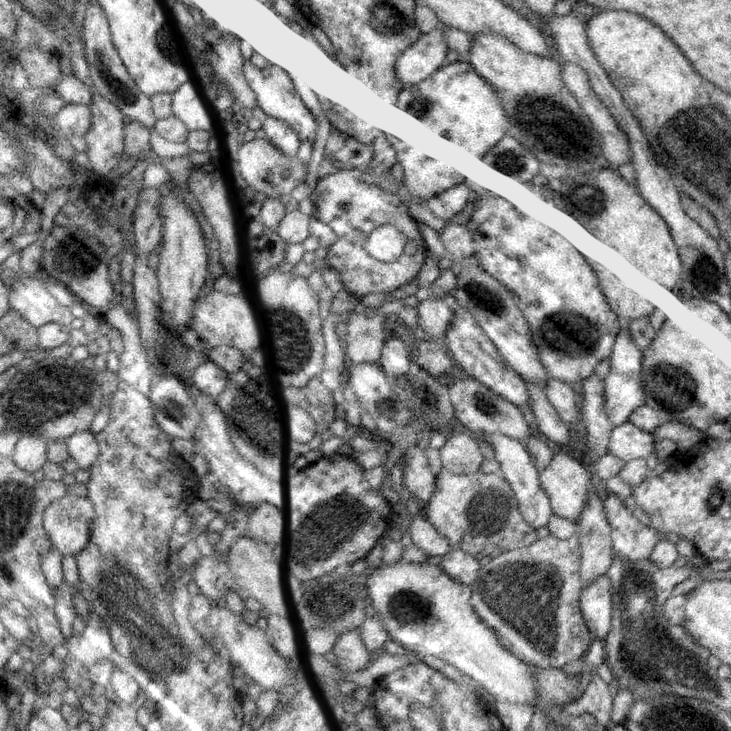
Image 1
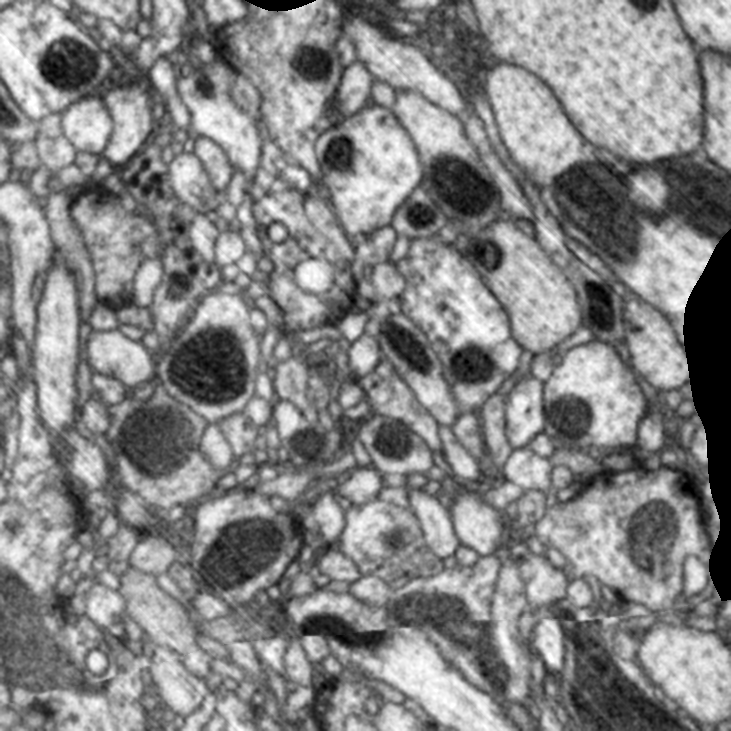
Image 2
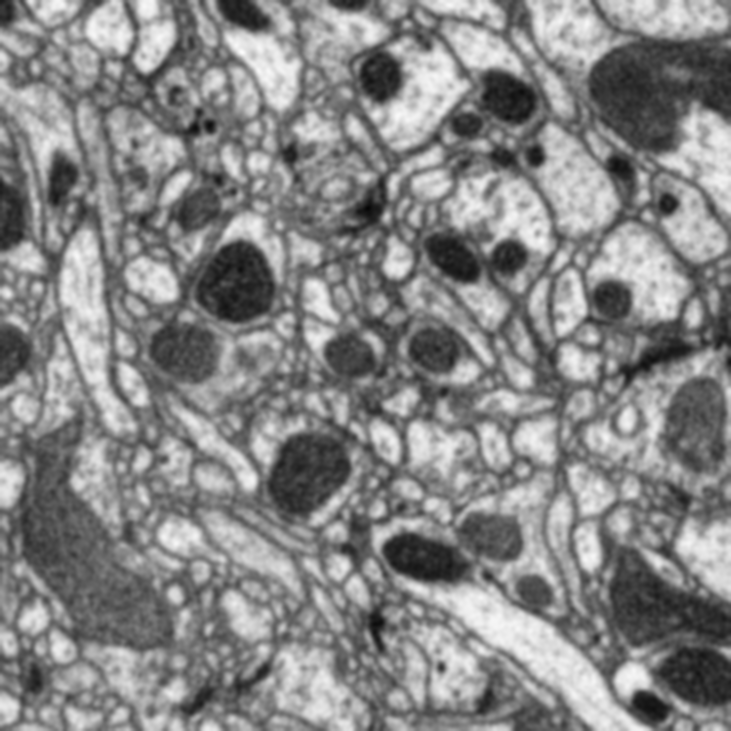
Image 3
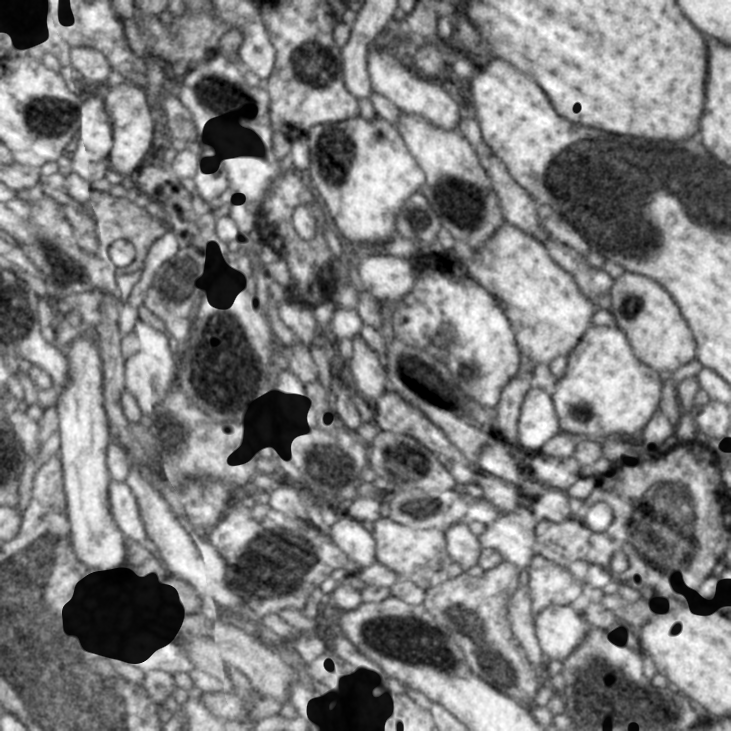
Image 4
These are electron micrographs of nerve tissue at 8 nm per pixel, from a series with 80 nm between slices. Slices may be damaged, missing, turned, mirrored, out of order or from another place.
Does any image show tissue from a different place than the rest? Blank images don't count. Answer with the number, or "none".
none

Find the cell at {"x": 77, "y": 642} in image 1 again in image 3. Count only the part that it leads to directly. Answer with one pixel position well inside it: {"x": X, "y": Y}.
{"x": 32, "y": 617}

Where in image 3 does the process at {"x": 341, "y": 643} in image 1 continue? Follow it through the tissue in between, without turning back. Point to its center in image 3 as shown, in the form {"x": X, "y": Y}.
{"x": 355, "y": 589}

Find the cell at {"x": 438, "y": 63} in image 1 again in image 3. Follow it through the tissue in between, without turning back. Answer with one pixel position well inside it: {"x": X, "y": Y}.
{"x": 394, "y": 4}

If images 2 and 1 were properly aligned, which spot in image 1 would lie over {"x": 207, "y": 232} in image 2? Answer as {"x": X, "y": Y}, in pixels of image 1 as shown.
{"x": 275, "y": 213}

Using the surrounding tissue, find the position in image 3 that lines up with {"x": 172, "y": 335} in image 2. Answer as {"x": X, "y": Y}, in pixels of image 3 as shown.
{"x": 192, "y": 254}

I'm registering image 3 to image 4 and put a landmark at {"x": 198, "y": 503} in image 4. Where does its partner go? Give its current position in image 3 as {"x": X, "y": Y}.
{"x": 228, "y": 410}

